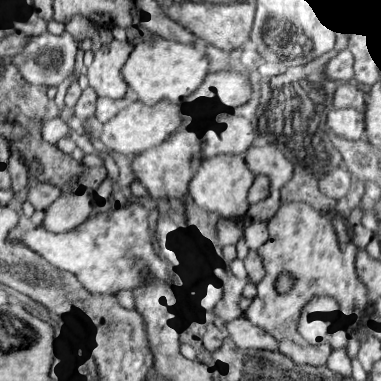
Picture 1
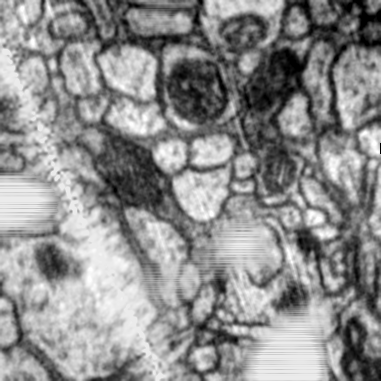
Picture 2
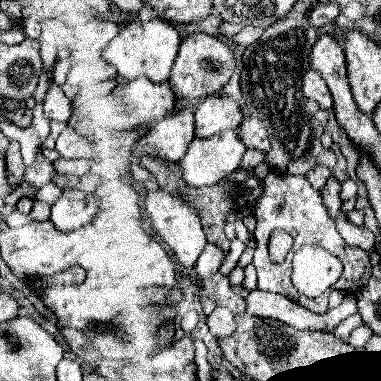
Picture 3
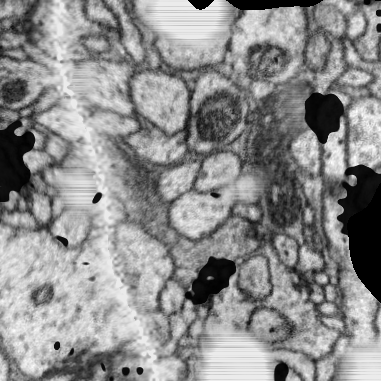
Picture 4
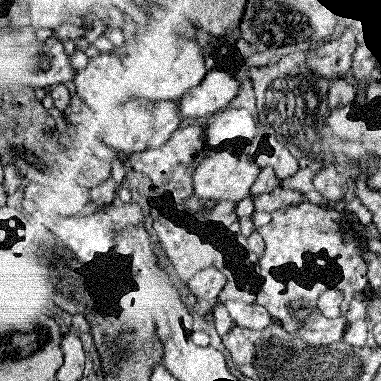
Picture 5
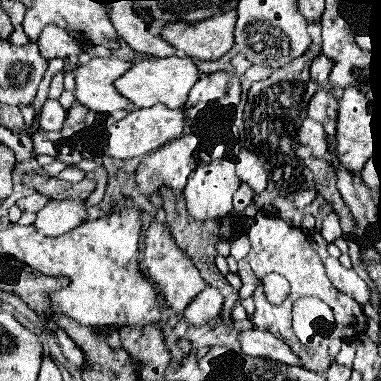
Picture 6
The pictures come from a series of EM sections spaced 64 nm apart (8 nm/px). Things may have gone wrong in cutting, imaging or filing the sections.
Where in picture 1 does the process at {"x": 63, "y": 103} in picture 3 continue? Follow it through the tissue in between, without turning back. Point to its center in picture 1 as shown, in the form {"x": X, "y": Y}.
{"x": 74, "y": 92}

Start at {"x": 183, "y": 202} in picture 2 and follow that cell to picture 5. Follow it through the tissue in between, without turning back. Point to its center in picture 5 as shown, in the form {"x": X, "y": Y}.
{"x": 223, "y": 177}

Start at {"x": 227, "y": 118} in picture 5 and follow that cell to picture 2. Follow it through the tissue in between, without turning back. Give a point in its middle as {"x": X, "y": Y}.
{"x": 211, "y": 151}

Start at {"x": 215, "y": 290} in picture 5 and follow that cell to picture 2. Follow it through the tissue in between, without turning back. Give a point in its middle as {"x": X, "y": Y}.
{"x": 191, "y": 278}

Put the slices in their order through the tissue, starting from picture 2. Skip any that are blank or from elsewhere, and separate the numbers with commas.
2, 4, 3, 6, 1, 5

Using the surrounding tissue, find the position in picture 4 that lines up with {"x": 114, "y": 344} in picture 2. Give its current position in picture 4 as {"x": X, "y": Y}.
{"x": 86, "y": 340}

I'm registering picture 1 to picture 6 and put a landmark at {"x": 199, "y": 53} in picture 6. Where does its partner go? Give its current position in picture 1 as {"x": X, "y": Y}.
{"x": 216, "y": 41}

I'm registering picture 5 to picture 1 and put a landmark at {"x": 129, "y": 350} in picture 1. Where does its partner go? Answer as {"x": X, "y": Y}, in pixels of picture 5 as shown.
{"x": 142, "y": 347}

